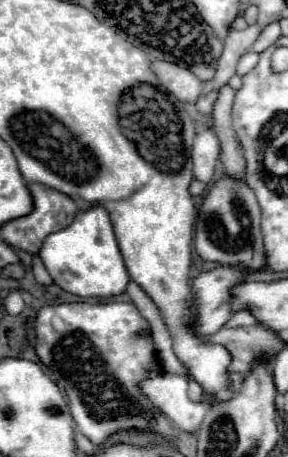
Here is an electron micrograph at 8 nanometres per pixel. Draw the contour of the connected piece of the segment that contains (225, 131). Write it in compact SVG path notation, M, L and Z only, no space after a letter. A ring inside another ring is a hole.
M224 85L212 111L214 133L220 139L220 159L224 165L224 173L232 173L232 177L244 177L244 155L230 121L232 103L234 103L234 89L230 85Z

